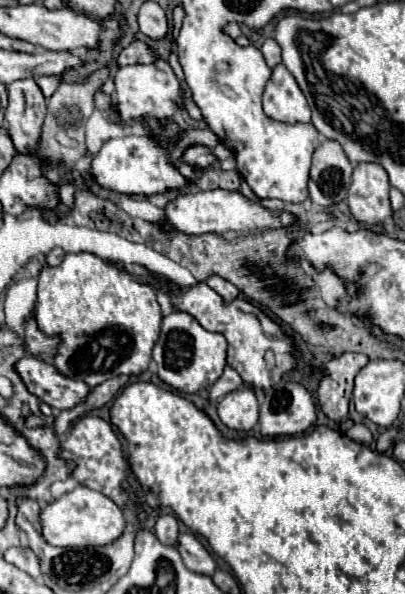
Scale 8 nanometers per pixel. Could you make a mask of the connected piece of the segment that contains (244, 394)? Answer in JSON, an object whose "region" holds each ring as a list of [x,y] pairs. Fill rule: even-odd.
{"region":[[[243,388],[227,394],[219,406],[217,406],[219,418],[227,428],[233,428],[237,432],[249,432],[257,424],[257,398],[253,390]]]}

